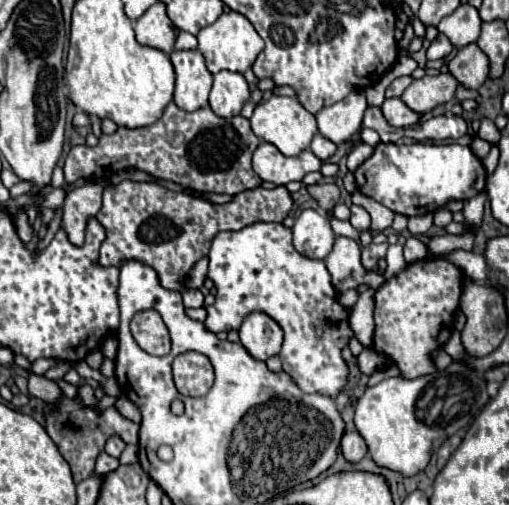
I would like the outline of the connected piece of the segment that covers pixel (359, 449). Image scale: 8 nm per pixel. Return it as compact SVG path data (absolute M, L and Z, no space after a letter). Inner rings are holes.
M353 431L353 433L345 433L345 435L343 435L343 439L341 439L341 449L343 449L343 455L345 455L347 461L357 463L359 459L365 457L365 453L367 453L367 443L365 443L365 439L363 439L357 431Z

